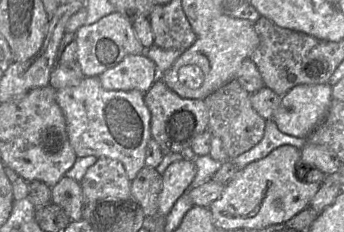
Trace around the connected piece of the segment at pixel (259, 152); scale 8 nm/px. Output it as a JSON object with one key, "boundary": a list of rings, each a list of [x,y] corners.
{"boundary":[[[266,120],[264,135],[261,141],[250,150],[229,160],[239,170],[242,170],[249,163],[266,157],[274,149],[291,145],[301,149],[306,143],[306,138],[295,137],[281,132],[276,123],[272,120]]]}

